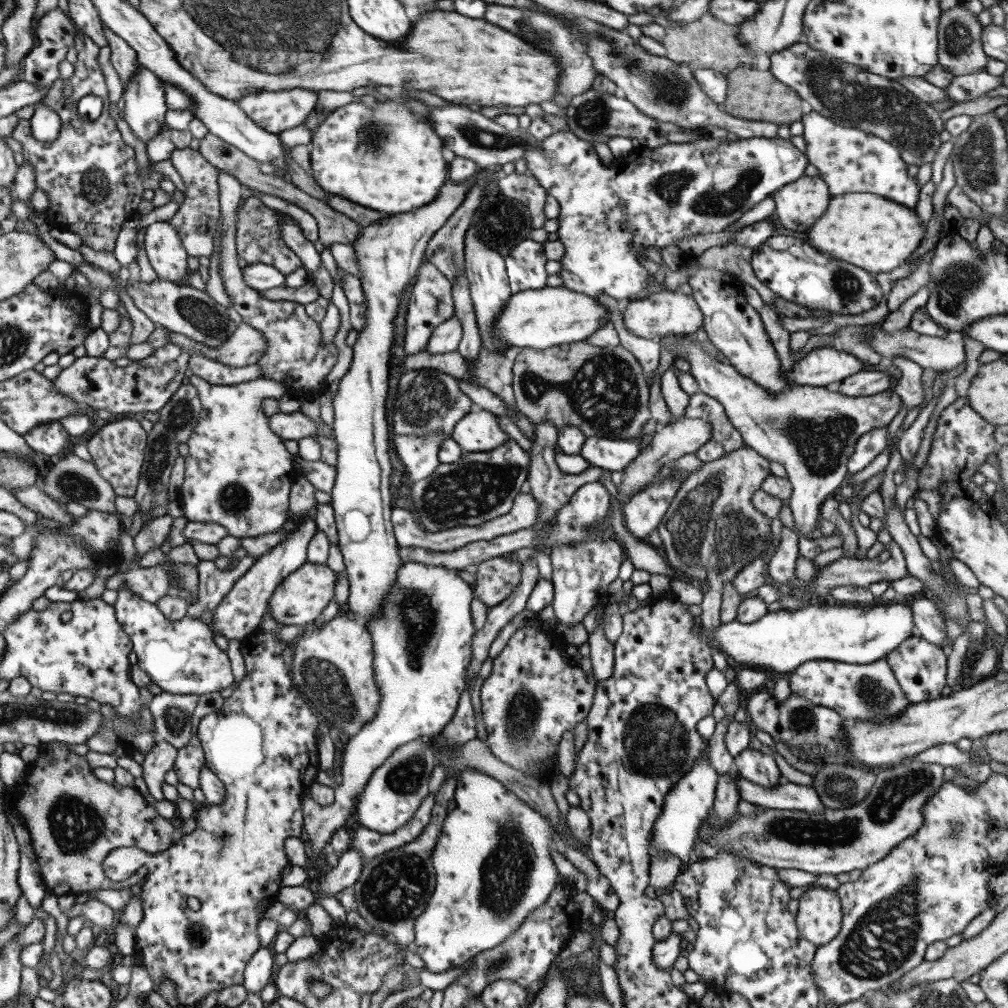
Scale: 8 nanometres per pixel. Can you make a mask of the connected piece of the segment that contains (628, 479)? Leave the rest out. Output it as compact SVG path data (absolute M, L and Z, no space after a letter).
M683 417L674 423L657 427L649 444L621 471L622 477L616 496L618 504L622 507L628 501L628 496L632 496L646 482L650 482L664 464L678 459L683 454L694 453L699 446L709 440L710 434L711 425L700 418Z

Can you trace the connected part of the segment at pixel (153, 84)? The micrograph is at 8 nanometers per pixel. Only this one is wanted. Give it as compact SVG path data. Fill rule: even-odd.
M139 66L122 89L123 121L144 145L159 134L166 112L164 83Z

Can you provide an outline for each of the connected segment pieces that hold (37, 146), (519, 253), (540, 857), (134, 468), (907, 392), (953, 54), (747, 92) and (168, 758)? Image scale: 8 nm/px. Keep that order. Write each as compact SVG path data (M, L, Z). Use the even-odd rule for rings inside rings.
M77 33L74 38L74 49L76 50L76 59L75 63L72 64L73 74L69 78L71 96L67 96L67 98L61 96L63 80L57 77L48 86L48 92L43 98L43 105L51 108L61 122L59 134L57 134L58 138L55 138L53 142L37 142L31 136L29 120L25 119L16 120L16 126L12 129L10 137L19 143L23 160L31 165L35 186L47 196L49 205L43 213L47 224L78 234L82 244L89 246L95 252L99 252L99 250L112 252L121 223L125 222L133 212L136 212L139 202L144 199L144 190L159 188L158 180L163 175L152 171L149 163L149 171L147 171L147 178L149 179L139 177L139 169L135 165L133 150L124 144L115 122L108 116L108 93L103 80L103 72L97 64L99 47L87 35ZM87 95L99 96L103 101L103 110L101 110L99 118L95 118L93 122L81 120L76 114L75 105L77 105L79 99Z
M528 238L518 242L503 257L511 294L522 290L537 290L545 286L548 274L544 266L548 260L543 243Z
M461 767L460 773L456 776L456 787L454 788L453 798L456 805L443 819L442 832L439 834L437 842L430 852L430 861L434 870L434 876L436 877L436 883L423 912L414 920L414 939L410 945L423 961L424 968L432 973L445 972L449 968L457 968L467 960L470 960L474 954L481 953L482 950L489 950L505 941L531 913L534 913L535 909L538 909L538 906L541 906L546 901L547 895L551 892L553 885L559 878L556 864L549 857L549 852L554 850L553 837L557 836L555 828L551 827L549 820L531 810L530 806L519 800L502 783L497 782L494 778L486 774L480 773L477 769Z
M132 418L105 422L98 428L89 440L86 448L91 455L92 463L97 472L111 485L117 496L133 496L138 483L139 471L143 462L146 433L138 421Z
M892 357L888 363L901 372L900 379L894 386L894 393L900 399L900 406L907 410L913 410L915 406L919 406L923 402L922 368L915 362L903 357Z
M963 1L940 13L937 27L937 65L943 66L943 70L947 70L947 74L951 74L953 79L975 74L985 68L989 57L982 49L981 31L977 15L963 7Z
M737 66L725 77L727 94L723 111L733 117L746 120L763 119L777 126L787 126L802 118L803 102L789 86L778 82L768 70L761 71L752 66Z
M163 739L155 740L154 746L145 754L142 766L143 782L148 788L149 794L155 800L160 801L164 798L160 784L163 783L163 774L172 768L176 757L177 749Z

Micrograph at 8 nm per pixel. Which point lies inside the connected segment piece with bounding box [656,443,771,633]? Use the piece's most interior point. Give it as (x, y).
(710, 530)

